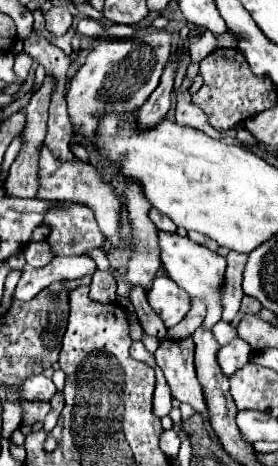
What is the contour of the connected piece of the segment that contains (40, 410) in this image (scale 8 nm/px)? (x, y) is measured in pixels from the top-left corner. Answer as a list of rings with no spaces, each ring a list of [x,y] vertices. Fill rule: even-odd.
[[[24,403],[22,411],[24,425],[34,425],[36,421],[44,421],[46,413],[50,411],[50,403]]]

